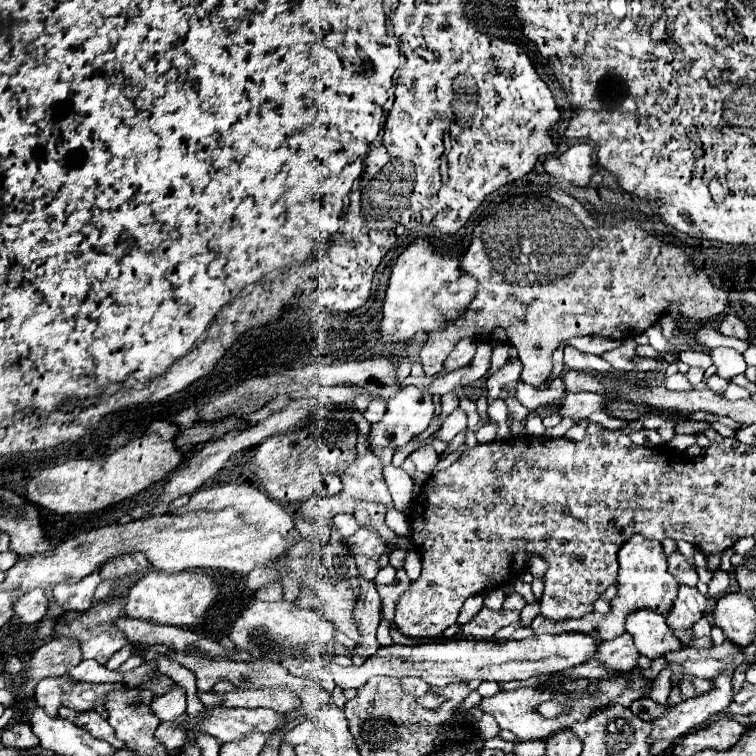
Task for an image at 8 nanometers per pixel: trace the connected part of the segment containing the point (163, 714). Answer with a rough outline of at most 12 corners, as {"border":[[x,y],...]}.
{"border":[[176,686],[154,698],[150,708],[160,722],[186,712],[186,690]]}

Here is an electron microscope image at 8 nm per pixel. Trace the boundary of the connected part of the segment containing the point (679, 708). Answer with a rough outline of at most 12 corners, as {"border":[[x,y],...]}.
{"border":[[732,676],[652,720],[652,742],[674,742],[732,702]]}

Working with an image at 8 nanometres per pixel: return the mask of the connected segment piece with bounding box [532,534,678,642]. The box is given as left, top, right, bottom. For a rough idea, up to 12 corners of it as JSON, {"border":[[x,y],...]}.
{"border":[[634,534],[618,552],[618,594],[608,614],[552,622],[536,636],[584,632],[608,642],[626,616],[668,616],[678,584],[660,542]]}

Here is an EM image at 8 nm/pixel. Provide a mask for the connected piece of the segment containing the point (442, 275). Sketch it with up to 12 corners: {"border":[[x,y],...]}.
{"border":[[416,240],[392,266],[380,342],[446,328],[478,282]]}

